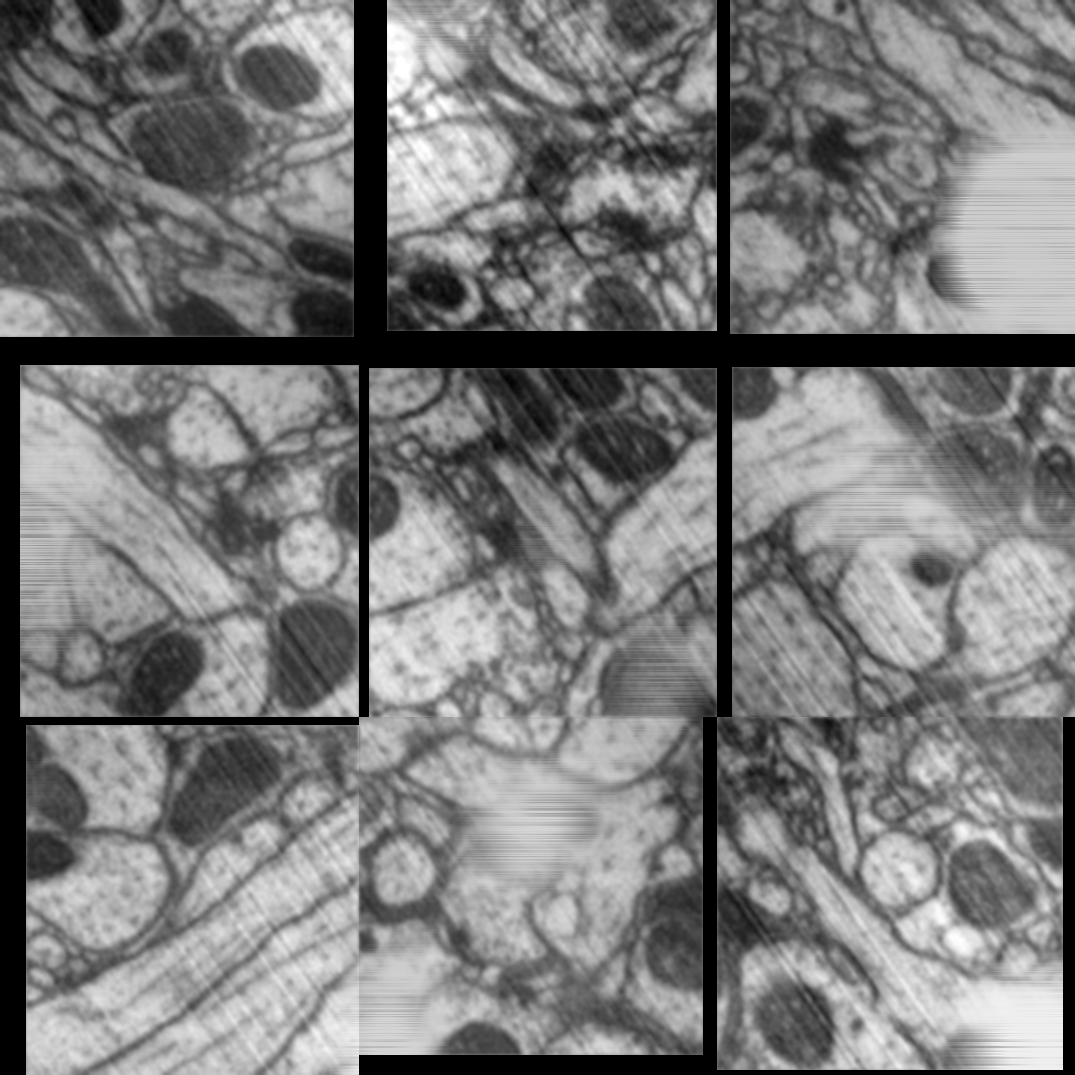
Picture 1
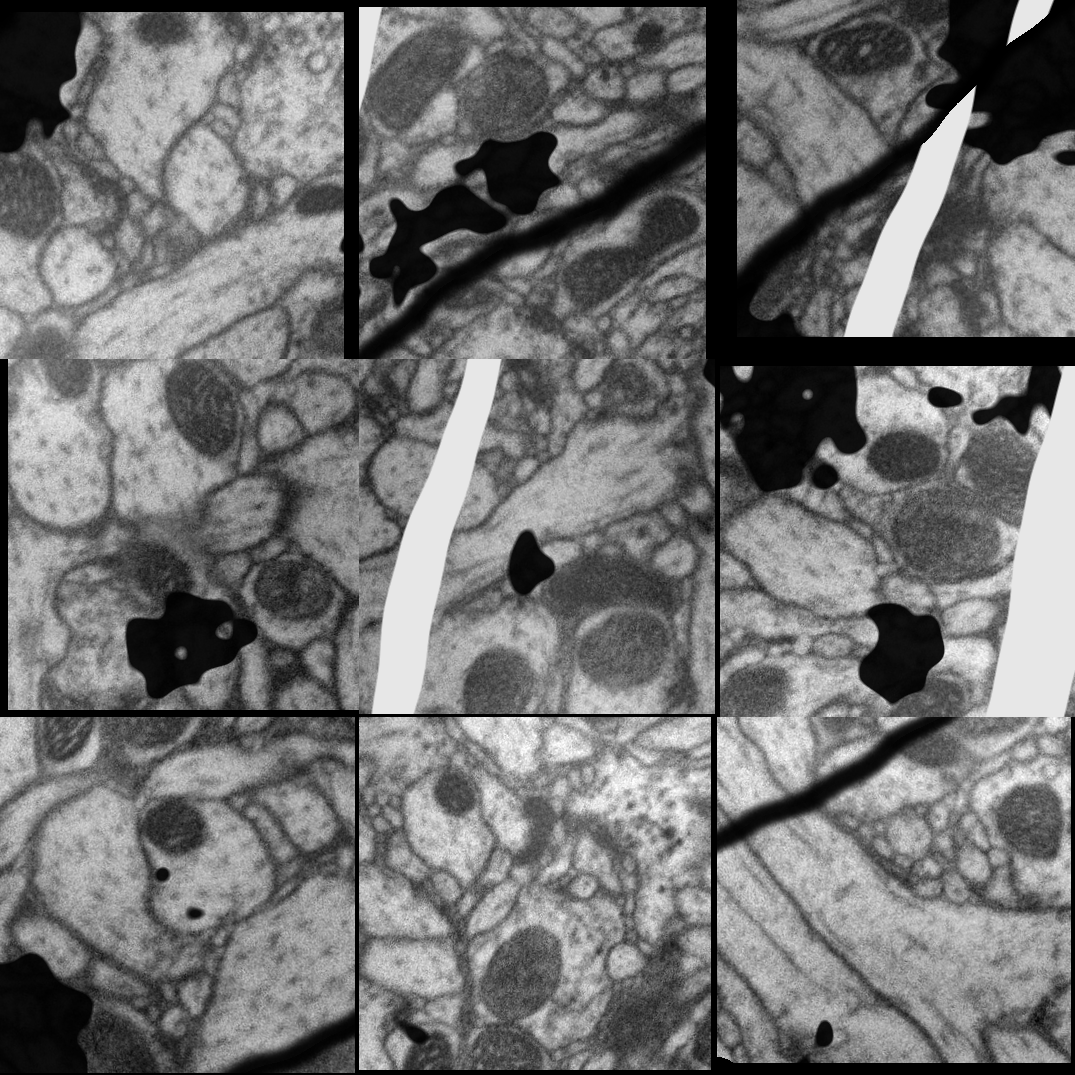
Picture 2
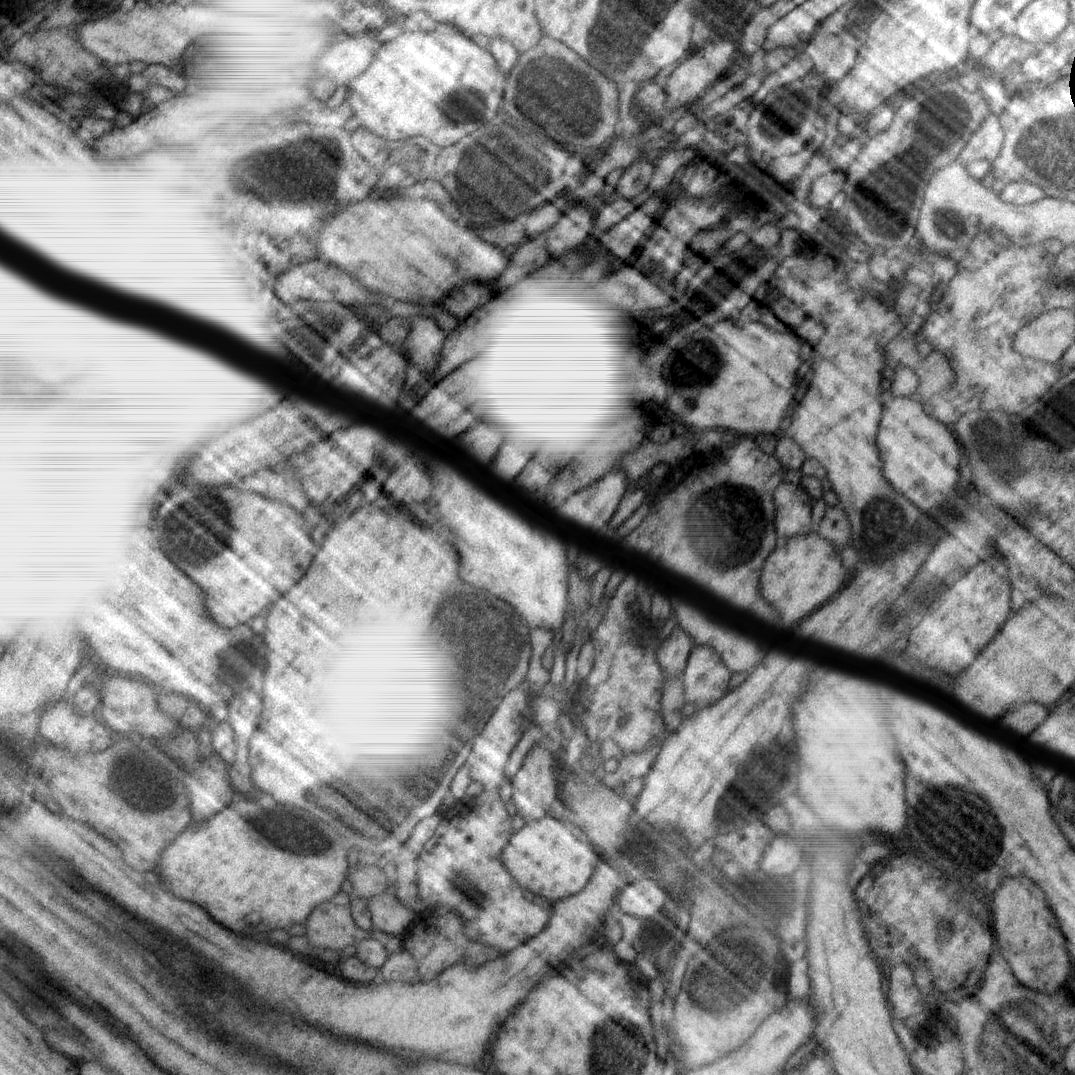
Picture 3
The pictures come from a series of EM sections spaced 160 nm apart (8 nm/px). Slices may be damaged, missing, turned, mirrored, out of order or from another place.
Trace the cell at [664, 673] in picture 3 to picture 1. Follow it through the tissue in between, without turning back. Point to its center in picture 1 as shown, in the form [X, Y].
[821, 760]

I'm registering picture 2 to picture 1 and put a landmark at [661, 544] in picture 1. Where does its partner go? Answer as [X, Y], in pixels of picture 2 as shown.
[809, 147]

